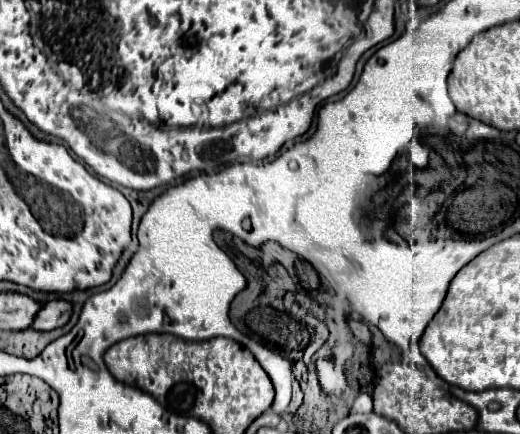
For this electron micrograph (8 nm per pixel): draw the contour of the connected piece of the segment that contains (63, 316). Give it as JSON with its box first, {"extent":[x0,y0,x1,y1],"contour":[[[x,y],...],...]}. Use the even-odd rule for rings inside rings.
{"extent":[30,299,72,331],"contour":[[[54,299],[50,303],[46,303],[38,315],[34,317],[30,329],[36,329],[36,331],[52,331],[60,325],[66,325],[68,317],[72,313],[72,305],[68,301],[60,301],[60,299]]]}

